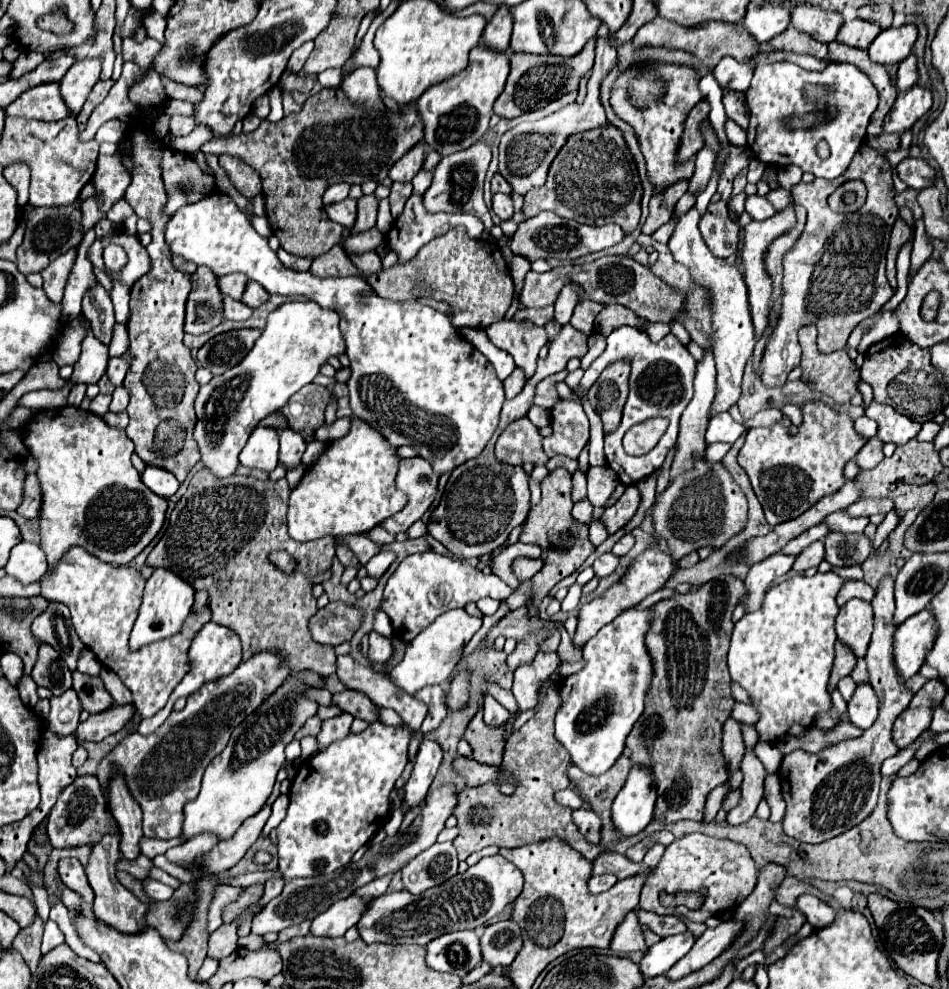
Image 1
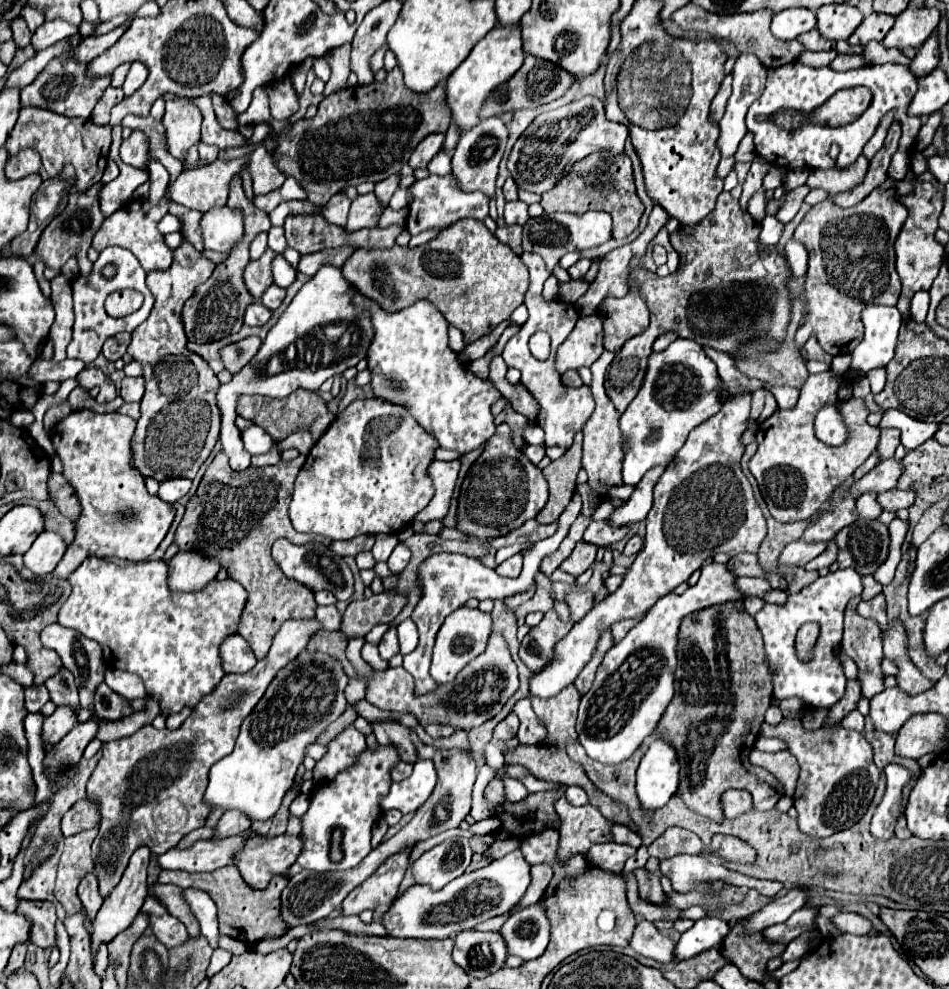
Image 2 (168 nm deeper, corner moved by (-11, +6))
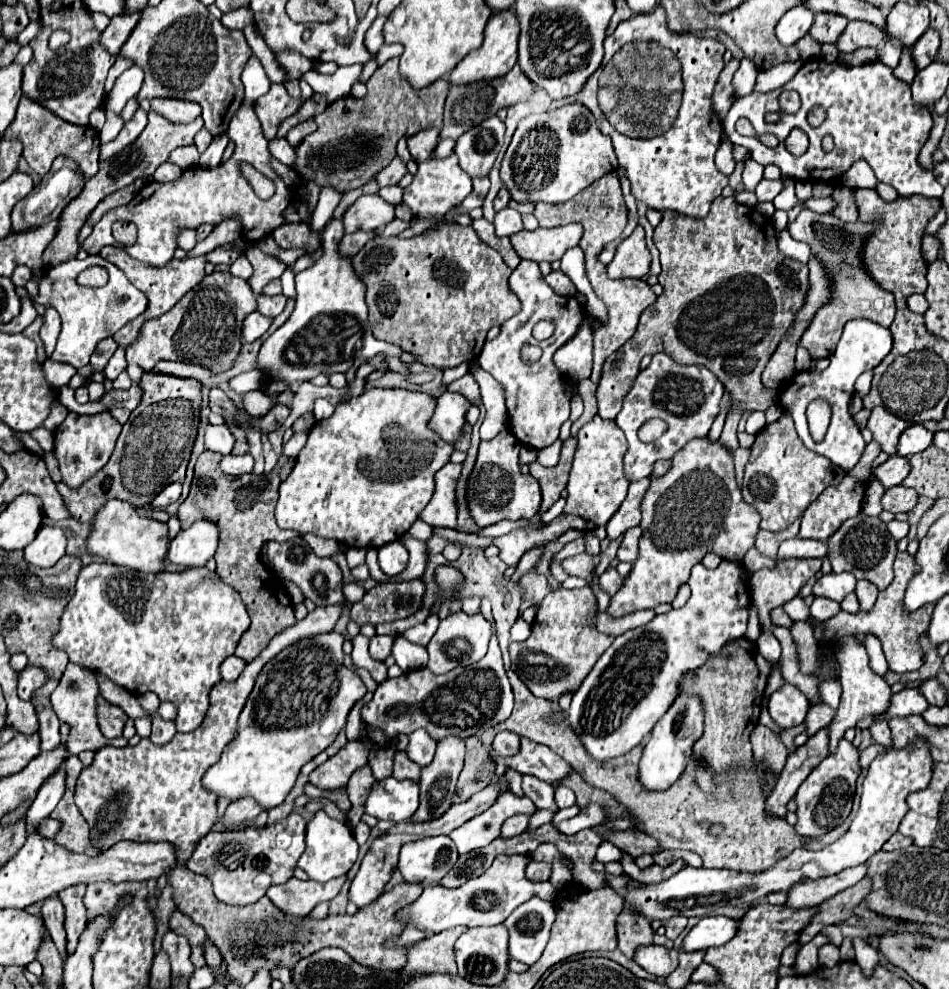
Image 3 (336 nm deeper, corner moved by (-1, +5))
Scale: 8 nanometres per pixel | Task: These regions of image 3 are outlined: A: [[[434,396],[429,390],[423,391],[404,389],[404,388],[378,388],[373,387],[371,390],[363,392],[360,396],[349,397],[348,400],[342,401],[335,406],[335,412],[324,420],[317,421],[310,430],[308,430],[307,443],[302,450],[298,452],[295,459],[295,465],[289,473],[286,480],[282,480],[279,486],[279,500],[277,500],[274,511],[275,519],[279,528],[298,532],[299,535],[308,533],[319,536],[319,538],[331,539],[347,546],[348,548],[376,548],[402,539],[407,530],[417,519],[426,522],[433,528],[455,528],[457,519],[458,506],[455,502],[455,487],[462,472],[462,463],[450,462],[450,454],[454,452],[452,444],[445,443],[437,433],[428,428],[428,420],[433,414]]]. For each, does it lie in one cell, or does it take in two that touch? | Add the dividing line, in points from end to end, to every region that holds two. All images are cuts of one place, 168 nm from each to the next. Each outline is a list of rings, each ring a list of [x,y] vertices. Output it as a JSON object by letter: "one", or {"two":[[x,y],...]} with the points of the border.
{"A":{"two":[[449,462],[445,463],[433,475],[434,486],[432,495],[419,512],[418,518]]}}

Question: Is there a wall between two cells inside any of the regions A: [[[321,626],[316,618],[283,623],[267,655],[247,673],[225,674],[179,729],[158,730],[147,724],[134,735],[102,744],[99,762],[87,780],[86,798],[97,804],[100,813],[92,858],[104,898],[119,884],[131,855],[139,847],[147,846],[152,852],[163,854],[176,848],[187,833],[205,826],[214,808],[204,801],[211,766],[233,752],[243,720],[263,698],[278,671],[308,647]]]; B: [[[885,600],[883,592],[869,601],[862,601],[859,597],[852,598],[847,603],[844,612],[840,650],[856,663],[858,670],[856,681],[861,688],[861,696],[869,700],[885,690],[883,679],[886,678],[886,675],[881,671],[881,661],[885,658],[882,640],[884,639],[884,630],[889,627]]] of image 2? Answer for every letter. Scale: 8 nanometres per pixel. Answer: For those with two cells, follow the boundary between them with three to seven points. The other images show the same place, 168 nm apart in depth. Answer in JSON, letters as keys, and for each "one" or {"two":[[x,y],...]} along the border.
{"A":"one","B":{"two":[[860,600],[855,606],[856,612],[875,621],[881,640]]}}

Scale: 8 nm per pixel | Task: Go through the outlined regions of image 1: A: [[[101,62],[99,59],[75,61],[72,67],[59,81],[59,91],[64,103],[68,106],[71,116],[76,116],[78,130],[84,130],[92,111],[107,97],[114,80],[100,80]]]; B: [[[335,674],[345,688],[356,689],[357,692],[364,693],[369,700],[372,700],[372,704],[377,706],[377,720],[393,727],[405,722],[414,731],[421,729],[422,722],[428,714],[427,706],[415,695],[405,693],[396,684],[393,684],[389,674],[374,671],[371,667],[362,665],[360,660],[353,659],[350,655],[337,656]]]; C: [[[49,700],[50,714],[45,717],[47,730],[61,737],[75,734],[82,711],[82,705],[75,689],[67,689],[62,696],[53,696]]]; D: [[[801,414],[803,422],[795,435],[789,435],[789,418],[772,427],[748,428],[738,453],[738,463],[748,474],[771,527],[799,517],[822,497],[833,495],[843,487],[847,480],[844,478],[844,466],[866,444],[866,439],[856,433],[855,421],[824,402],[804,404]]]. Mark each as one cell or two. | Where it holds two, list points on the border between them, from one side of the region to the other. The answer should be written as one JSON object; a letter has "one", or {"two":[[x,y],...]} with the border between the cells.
{"A":{"two":[[99,79],[89,90],[76,116]]},"B":{"two":[[377,707],[391,708],[401,721]]},"C":"one","D":"one"}

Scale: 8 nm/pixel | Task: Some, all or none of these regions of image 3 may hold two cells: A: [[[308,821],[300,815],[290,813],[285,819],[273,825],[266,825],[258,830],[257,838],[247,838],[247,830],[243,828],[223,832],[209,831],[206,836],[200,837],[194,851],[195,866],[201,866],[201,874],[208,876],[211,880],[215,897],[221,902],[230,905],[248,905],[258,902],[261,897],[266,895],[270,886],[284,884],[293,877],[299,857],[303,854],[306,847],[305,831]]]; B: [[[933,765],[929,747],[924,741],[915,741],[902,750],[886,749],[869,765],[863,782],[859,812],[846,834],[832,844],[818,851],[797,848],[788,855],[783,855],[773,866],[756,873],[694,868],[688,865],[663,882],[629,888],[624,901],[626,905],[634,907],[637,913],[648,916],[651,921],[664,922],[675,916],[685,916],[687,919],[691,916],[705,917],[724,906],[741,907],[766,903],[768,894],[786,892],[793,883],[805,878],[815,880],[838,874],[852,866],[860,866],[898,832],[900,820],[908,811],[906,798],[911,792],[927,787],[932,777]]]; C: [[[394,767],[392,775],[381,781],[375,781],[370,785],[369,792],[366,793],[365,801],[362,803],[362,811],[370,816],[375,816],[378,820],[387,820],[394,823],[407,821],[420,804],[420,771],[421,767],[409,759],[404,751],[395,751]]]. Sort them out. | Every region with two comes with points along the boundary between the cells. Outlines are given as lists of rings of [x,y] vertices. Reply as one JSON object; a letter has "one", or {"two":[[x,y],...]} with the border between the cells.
{"A":"one","B":"one","C":{"two":[[392,775],[397,779],[409,778],[417,781]]}}

